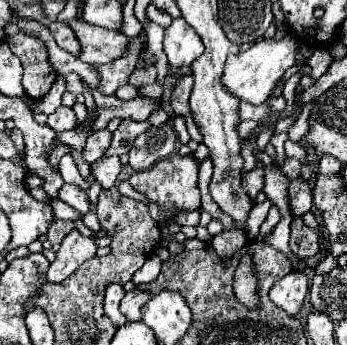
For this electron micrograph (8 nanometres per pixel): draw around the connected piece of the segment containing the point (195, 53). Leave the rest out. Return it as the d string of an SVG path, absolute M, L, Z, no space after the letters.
M175 18L171 26L165 28L163 50L167 54L169 66L183 68L183 66L191 66L193 60L197 60L203 54L205 46L197 36L197 32L193 32L183 18Z

